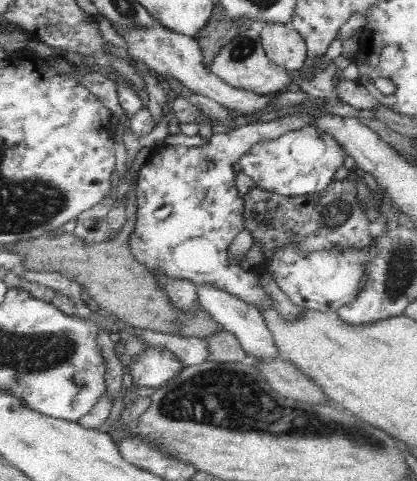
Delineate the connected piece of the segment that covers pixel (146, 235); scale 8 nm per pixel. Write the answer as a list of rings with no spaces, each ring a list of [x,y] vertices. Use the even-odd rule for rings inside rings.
[[[330,104],[323,106],[321,110],[309,111],[305,114],[287,115],[276,118],[275,120],[255,123],[249,123],[245,126],[237,127],[235,130],[227,133],[216,133],[209,140],[207,146],[157,146],[148,151],[148,160],[141,168],[137,182],[136,194],[137,199],[137,218],[136,226],[129,238],[129,246],[133,255],[144,262],[153,272],[159,270],[167,277],[187,278],[195,284],[211,283],[220,290],[228,292],[237,299],[256,307],[260,310],[274,308],[272,294],[267,291],[261,284],[259,273],[256,270],[244,272],[241,267],[229,265],[227,258],[227,248],[233,242],[233,238],[239,234],[245,227],[245,207],[243,197],[240,196],[236,187],[236,174],[233,172],[233,166],[240,161],[240,158],[261,139],[277,138],[278,135],[285,131],[300,129],[309,125],[321,112],[329,114],[338,114],[345,117],[376,117],[373,110],[357,109],[349,104]],[[165,204],[173,206],[172,212],[164,220],[155,217],[155,210],[163,208]]]

